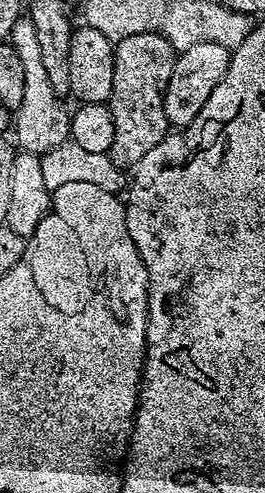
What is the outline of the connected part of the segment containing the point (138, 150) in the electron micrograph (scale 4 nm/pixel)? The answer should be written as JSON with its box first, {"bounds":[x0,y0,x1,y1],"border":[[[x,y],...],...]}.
{"bounds":[108,32,176,168],"border":[[[140,32],[120,40],[114,47],[114,71],[112,72],[112,96],[108,103],[112,112],[112,124],[116,124],[116,136],[112,136],[109,158],[121,168],[138,165],[171,129],[168,116],[164,116],[162,94],[168,88],[168,76],[172,76],[176,51],[162,34]]]}

